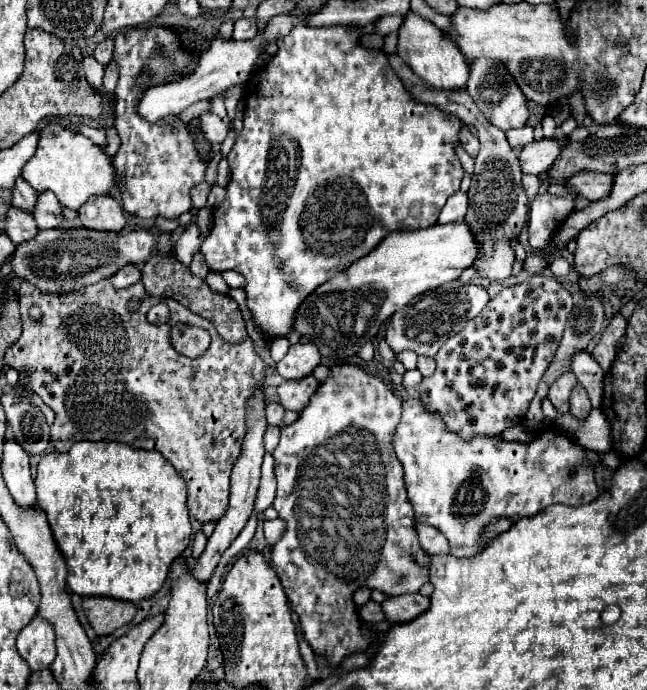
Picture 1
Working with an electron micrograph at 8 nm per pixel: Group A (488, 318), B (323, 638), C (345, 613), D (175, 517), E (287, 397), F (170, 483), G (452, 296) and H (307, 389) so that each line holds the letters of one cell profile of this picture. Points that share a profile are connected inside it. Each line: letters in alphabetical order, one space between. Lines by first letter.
A
B C
D F
E H
G

